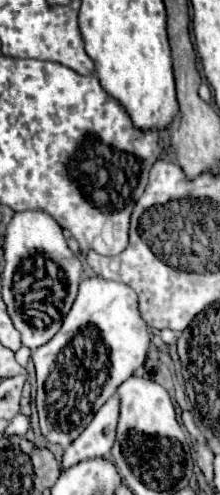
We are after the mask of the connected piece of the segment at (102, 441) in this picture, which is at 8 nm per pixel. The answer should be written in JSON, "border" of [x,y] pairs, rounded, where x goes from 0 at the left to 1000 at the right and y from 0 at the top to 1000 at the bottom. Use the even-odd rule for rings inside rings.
{"border":[[[505,802],[423,842],[405,863],[295,907],[286,947],[314,947],[368,931],[495,919],[523,895],[523,867],[541,851],[541,802]]]}

